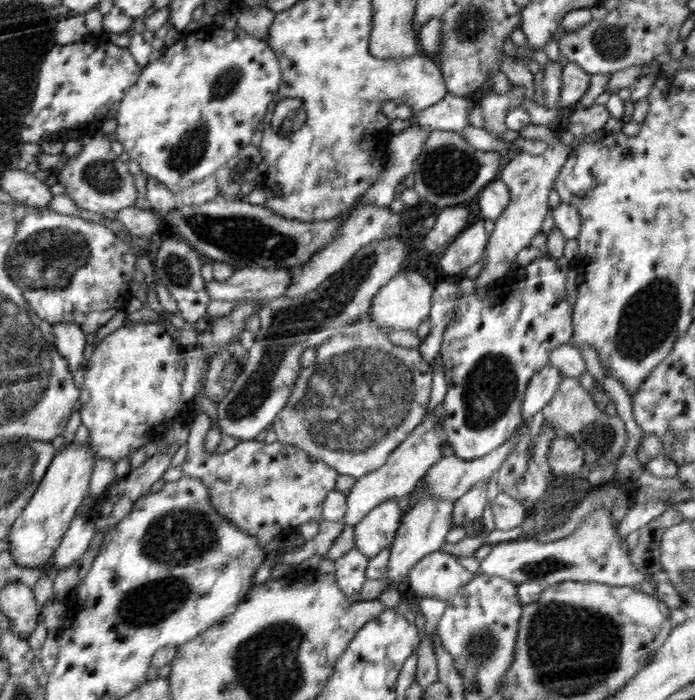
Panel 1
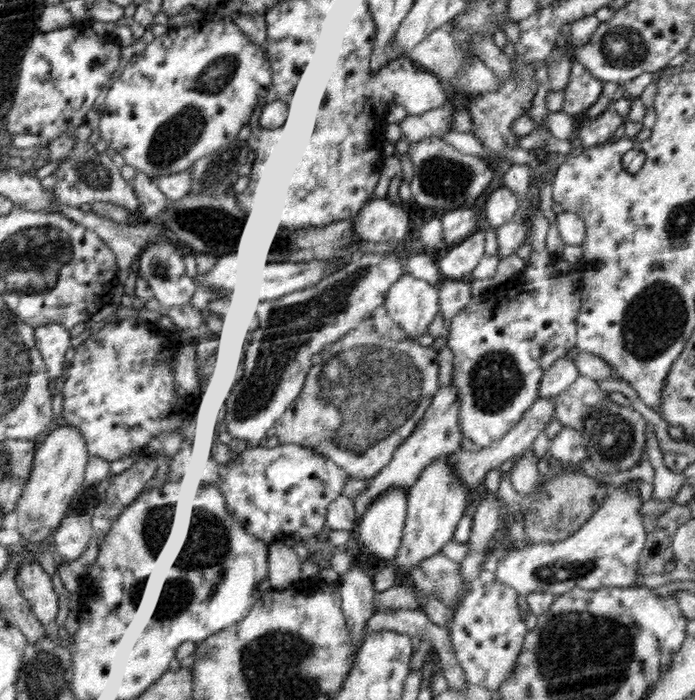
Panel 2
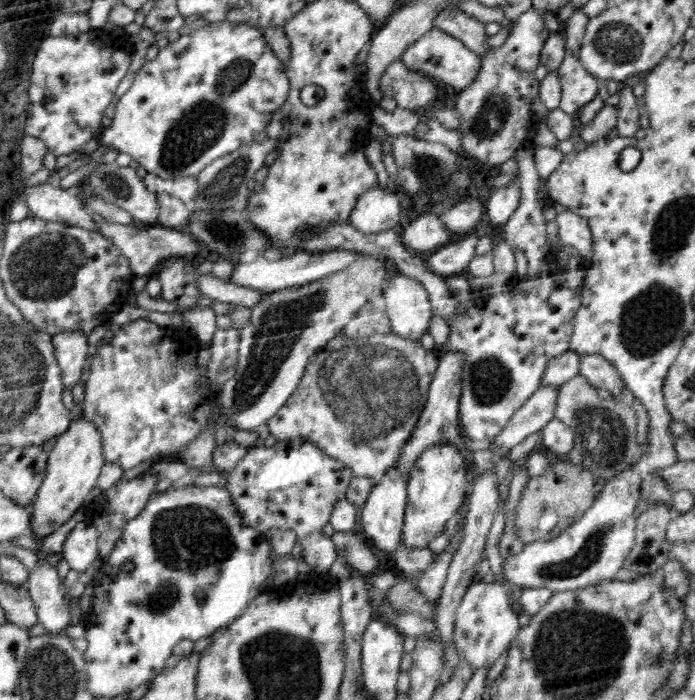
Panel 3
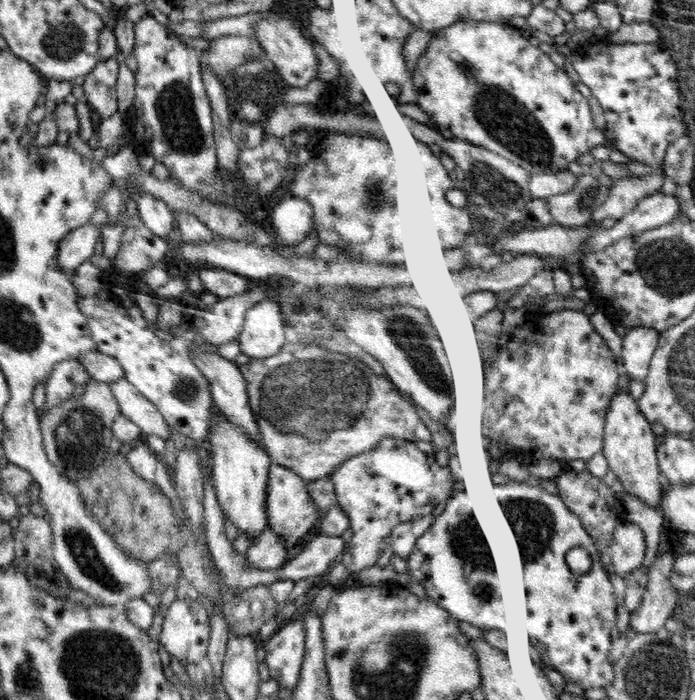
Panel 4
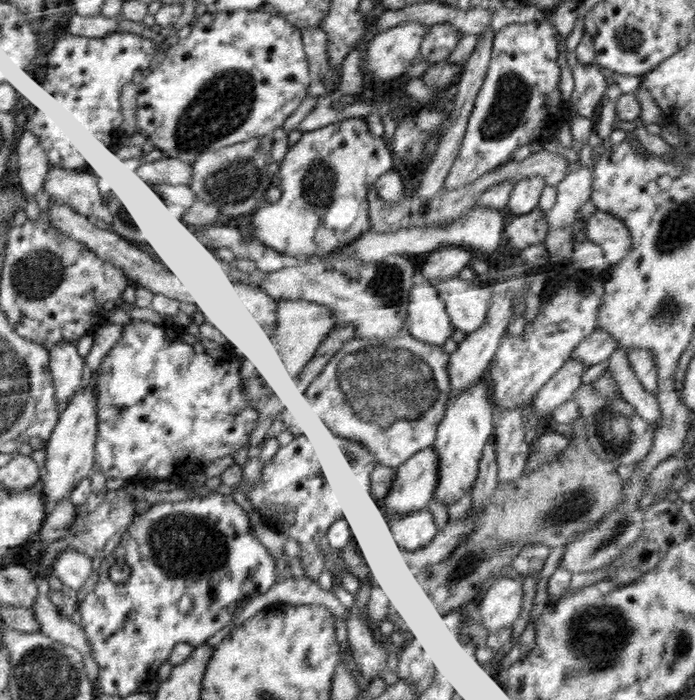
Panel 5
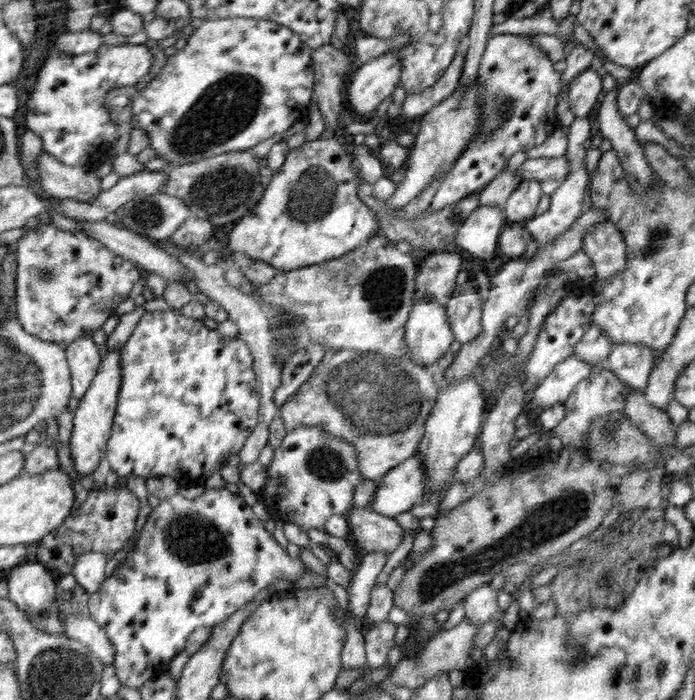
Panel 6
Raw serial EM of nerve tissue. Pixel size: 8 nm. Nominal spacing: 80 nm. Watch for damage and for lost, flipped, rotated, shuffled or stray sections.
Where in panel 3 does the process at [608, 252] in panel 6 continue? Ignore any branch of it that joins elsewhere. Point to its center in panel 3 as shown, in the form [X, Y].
[574, 231]

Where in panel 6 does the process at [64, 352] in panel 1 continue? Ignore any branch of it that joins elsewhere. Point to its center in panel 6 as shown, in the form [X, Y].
[83, 357]

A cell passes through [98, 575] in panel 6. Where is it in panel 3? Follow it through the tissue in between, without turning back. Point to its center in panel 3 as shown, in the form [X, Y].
[81, 547]

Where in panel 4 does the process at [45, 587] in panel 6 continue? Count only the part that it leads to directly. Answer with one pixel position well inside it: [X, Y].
[688, 572]

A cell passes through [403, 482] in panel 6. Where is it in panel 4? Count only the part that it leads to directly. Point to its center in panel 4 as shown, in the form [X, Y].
[291, 513]

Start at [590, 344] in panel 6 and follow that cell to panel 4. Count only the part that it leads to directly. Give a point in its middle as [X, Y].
[102, 368]

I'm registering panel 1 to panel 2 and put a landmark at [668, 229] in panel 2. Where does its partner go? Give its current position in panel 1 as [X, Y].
[668, 223]

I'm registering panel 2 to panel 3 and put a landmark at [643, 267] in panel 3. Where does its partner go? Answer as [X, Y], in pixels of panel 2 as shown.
[645, 268]

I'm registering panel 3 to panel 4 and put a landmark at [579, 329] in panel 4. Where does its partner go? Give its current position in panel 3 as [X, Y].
[135, 335]

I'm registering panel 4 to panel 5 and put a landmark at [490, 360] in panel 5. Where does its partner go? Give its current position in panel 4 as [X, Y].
[197, 376]

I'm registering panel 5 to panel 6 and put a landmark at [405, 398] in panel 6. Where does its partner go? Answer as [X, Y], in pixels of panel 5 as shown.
[423, 384]

